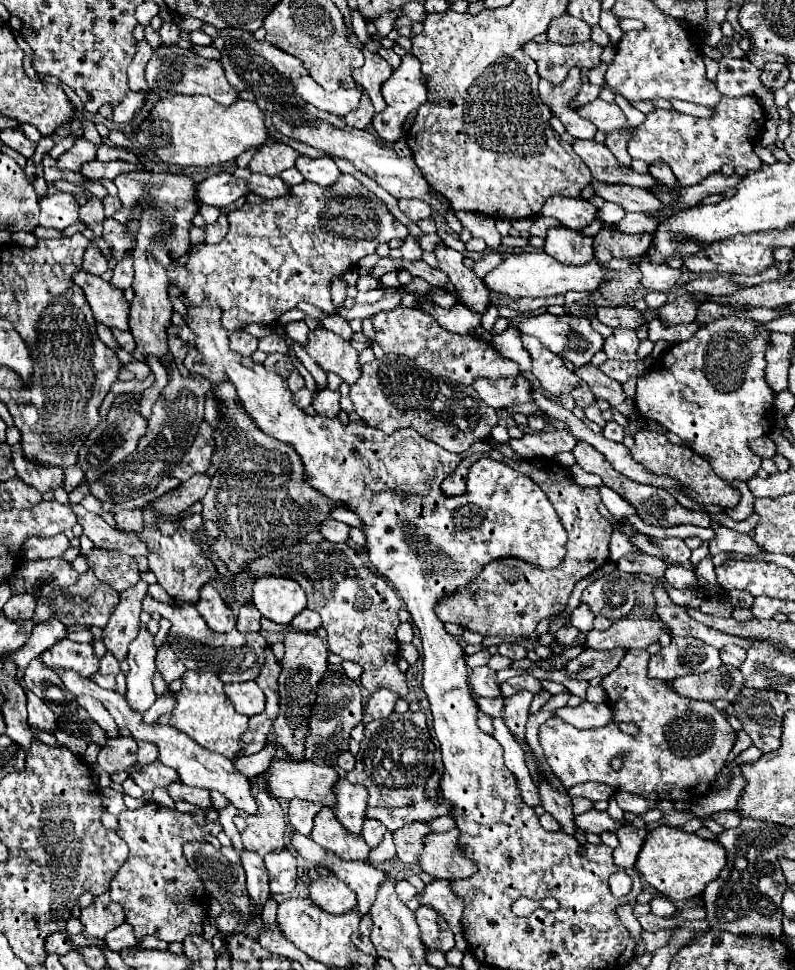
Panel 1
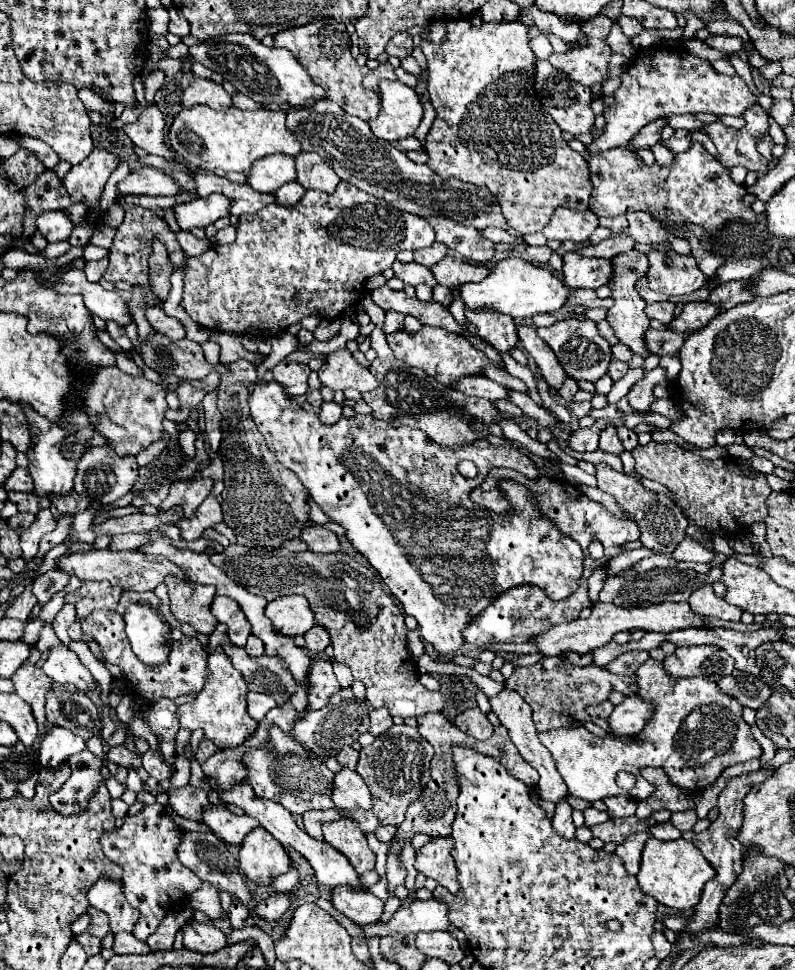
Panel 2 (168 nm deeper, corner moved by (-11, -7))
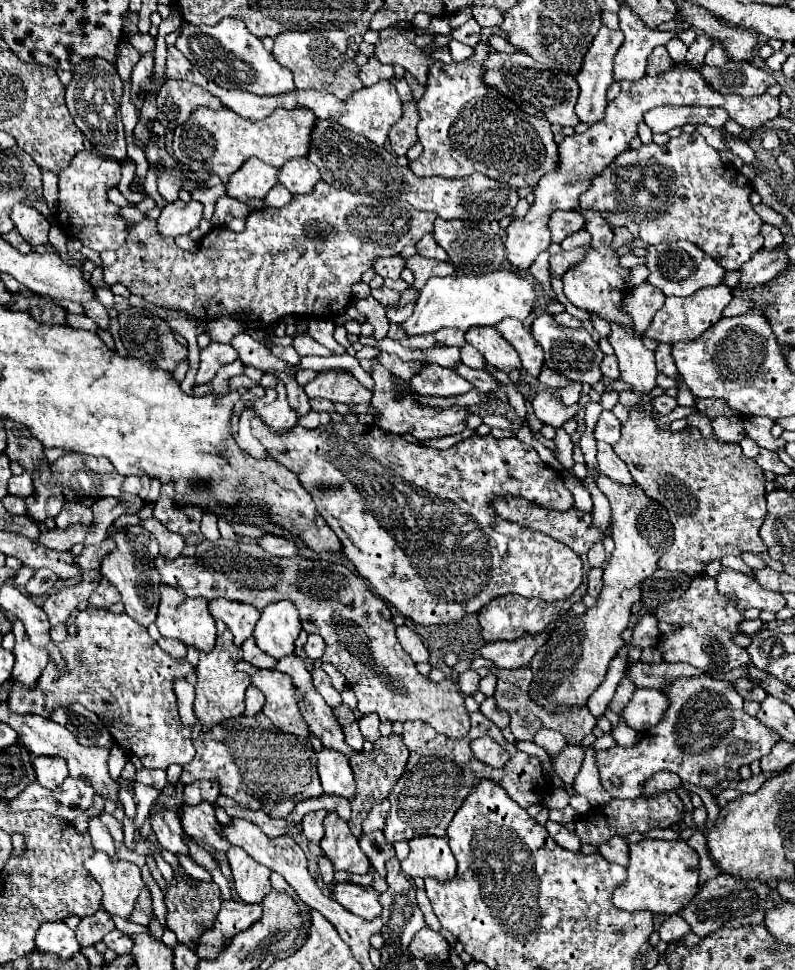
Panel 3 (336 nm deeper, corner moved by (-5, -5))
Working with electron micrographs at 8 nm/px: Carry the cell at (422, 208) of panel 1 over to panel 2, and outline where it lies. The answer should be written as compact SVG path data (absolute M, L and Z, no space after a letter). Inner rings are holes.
M428 218L428 222L436 230L436 240L464 256L468 262L490 264L494 260L494 242L486 240L482 236L482 230L444 218Z

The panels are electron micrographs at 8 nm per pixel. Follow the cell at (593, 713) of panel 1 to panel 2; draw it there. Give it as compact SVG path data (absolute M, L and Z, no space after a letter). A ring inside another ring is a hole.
M630 696L622 704L618 704L608 718L608 724L612 726L612 732L634 736L638 734L648 720L652 718L652 706L642 696Z

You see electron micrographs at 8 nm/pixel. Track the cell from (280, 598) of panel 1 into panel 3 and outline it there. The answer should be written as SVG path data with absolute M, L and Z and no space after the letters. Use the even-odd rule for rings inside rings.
M280 600L262 610L254 638L258 646L272 658L282 658L294 650L294 640L300 636L300 632L302 624L294 602Z

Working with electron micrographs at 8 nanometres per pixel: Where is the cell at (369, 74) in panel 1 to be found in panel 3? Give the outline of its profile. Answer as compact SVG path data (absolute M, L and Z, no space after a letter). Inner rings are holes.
M370 56L368 62L360 68L360 80L364 86L370 86L372 82L378 82L378 80L392 80L392 76L394 76L392 66L382 64L376 56Z

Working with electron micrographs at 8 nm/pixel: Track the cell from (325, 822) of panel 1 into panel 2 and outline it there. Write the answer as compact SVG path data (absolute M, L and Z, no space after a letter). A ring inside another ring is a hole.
M340 818L336 822L324 824L324 840L342 852L358 874L374 870L374 852L366 844L364 832L352 818Z

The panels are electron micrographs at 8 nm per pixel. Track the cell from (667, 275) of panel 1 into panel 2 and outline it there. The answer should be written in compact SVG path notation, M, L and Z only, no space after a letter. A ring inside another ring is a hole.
M672 248L650 250L648 254L648 284L652 290L666 296L688 296L700 290L708 276L704 276L694 260L694 256L684 256ZM688 260L688 268L684 264Z

